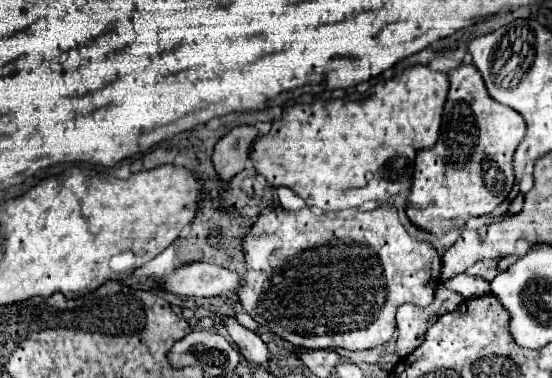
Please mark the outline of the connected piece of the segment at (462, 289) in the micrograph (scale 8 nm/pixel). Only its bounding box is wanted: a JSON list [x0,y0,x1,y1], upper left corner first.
[446,273,490,299]

